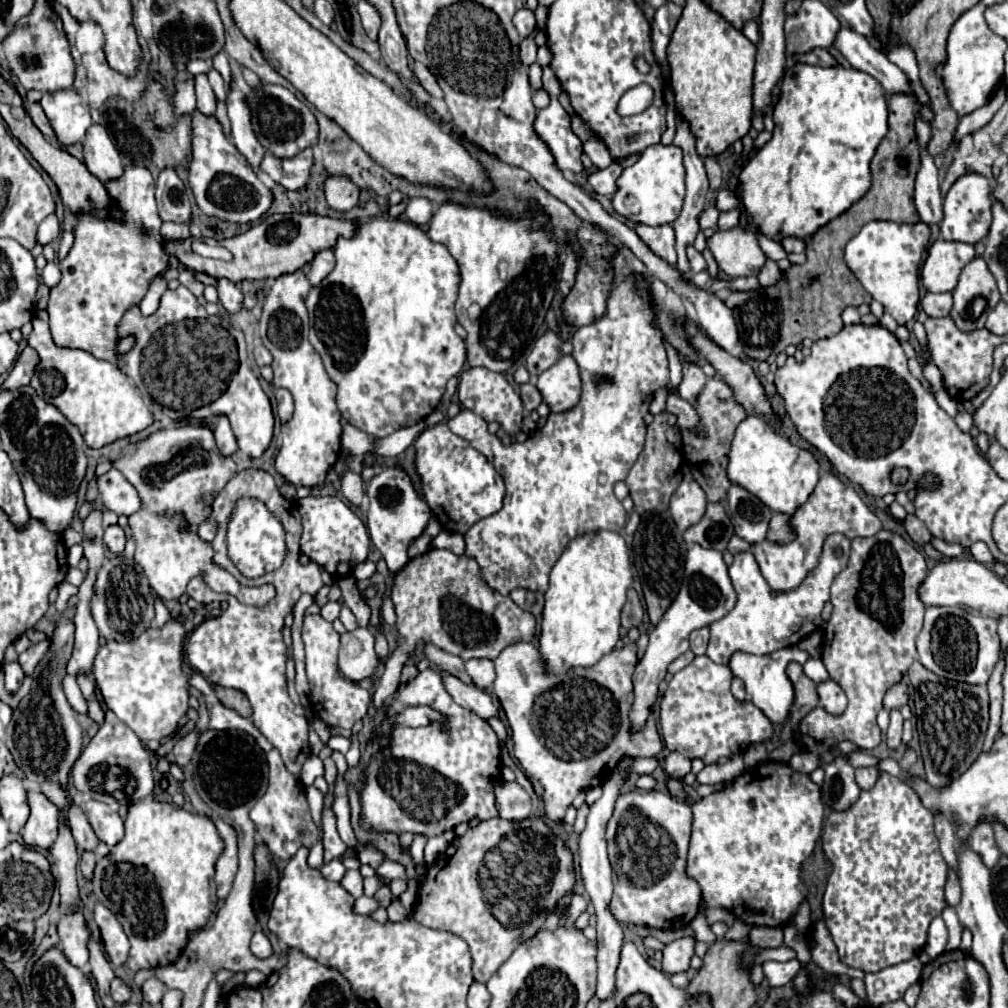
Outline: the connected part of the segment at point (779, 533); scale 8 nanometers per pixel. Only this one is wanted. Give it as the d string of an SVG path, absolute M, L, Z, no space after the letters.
M776 513L770 520L767 539L778 543L789 543L792 541L796 535L792 533L792 529L789 526L790 517L791 515Z

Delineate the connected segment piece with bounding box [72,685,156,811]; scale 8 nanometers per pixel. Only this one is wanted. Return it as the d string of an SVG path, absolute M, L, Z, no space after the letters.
M96 685L96 697L100 701L100 707L104 709L104 723L100 731L92 737L88 747L82 751L78 761L72 767L72 781L78 791L82 791L86 797L102 801L110 805L112 809L126 807L130 803L136 803L150 795L154 791L154 779L152 779L152 767L150 767L150 753L144 749L140 739L128 725L124 725L106 705L104 697L100 697L100 689Z

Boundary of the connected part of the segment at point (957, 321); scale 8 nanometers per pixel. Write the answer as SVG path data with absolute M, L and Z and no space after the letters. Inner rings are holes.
M976 257L962 269L960 281L952 295L954 295L954 307L950 311L950 317L954 325L962 333L984 329L986 315L1000 301L1000 293L982 257ZM978 305L982 305L984 309L978 311Z

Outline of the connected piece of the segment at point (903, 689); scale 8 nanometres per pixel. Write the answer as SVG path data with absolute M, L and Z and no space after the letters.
M896 683L894 687L888 689L888 693L884 697L884 709L888 709L888 711L900 709L906 703L908 703L908 687L904 683Z

